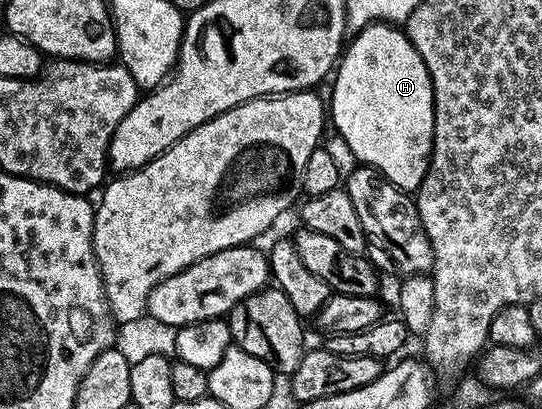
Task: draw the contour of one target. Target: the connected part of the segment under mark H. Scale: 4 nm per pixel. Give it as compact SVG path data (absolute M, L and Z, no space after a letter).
M395 23L366 25L352 37L343 49L331 81L331 127L332 124L336 127L337 134L344 139L345 146L360 159L357 161L361 165L375 168L404 192L415 193L428 169L434 134L434 94L426 62L422 62L422 54L414 50L407 31L401 30Z

